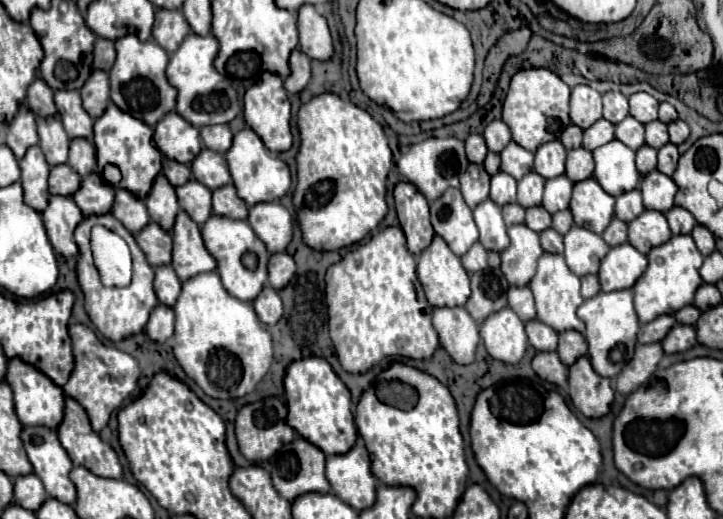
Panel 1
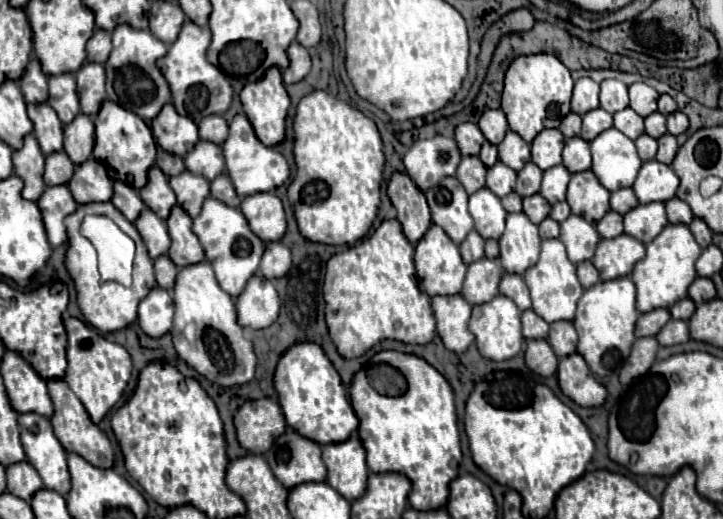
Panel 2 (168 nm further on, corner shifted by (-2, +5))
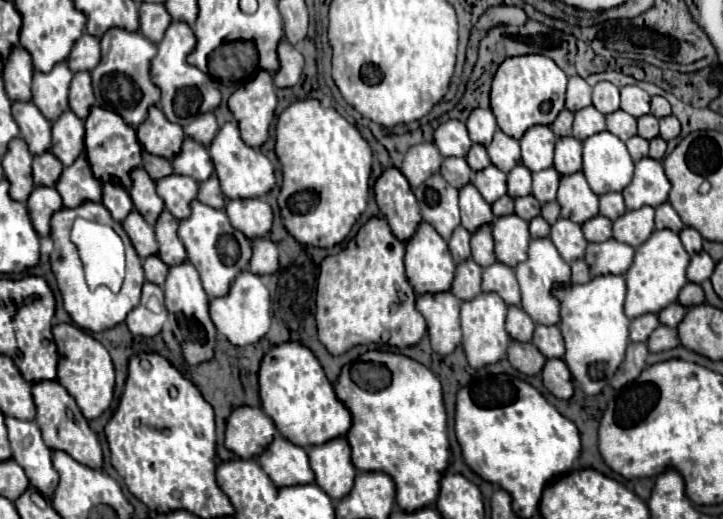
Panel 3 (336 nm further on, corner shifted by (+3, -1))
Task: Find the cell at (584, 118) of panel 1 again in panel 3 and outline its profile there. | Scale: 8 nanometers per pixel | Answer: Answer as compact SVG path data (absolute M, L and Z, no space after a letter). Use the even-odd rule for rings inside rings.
M572 76L572 78L568 78L566 108L568 108L570 112L578 112L578 110L590 106L590 104L592 104L590 94L592 94L592 88L586 84L584 78L580 78L580 76Z

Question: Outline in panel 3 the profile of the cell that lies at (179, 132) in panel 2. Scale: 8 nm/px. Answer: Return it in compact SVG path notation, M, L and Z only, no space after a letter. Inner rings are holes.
M156 106L148 110L148 118L138 128L138 140L144 150L168 160L174 160L174 156L178 156L184 138L186 136L182 126L166 120L162 110Z

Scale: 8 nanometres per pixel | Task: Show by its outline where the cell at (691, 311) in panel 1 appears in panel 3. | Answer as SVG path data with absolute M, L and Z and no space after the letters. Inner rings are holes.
M674 302L674 304L666 306L666 308L658 314L660 322L666 324L666 326L670 326L670 328L676 328L676 326L684 320L684 316L686 316L686 308L684 308L680 302Z

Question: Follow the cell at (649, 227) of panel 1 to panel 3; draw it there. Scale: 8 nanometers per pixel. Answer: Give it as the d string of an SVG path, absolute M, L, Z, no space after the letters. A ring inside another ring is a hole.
M642 206L638 210L628 210L614 222L612 232L618 242L638 248L654 232L654 208Z

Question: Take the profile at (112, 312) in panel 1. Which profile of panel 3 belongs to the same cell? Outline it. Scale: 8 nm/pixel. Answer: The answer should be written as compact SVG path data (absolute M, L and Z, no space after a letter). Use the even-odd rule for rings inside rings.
M86 202L86 204L80 204L78 208L62 208L60 212L56 212L52 216L52 242L54 242L54 250L50 254L50 266L52 266L52 272L56 276L56 282L58 282L58 288L62 292L62 298L64 298L64 308L66 312L70 314L70 318L74 320L76 326L88 330L88 332L104 332L104 330L110 330L114 328L116 324L122 324L128 316L130 310L134 310L138 304L140 304L140 290L146 282L144 278L144 268L142 268L142 260L140 256L136 254L134 246L130 244L130 238L126 236L126 232L122 230L122 224L116 222L108 208L100 202ZM76 218L94 218L94 220L104 220L104 224L112 226L124 240L126 244L126 268L124 268L124 286L118 294L114 294L110 288L96 288L96 290L90 290L88 284L86 284L86 276L84 276L84 266L82 266L82 260L78 256L78 248L72 244L70 240L70 228L72 228L72 222Z

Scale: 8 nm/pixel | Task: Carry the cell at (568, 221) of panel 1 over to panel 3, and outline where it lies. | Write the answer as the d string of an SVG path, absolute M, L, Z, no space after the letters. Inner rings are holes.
M558 202L544 204L544 206L542 206L542 218L544 218L548 224L554 224L554 222L560 218L560 206L558 206Z

